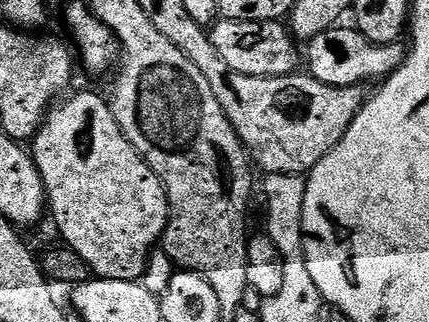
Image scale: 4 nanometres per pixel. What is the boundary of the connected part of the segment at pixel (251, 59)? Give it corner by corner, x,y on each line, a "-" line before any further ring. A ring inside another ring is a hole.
219,18
214,21
209,35
217,54
227,66
237,70
239,74
289,76
300,71
299,54
301,58
301,48
298,48
300,45
286,23
277,20

